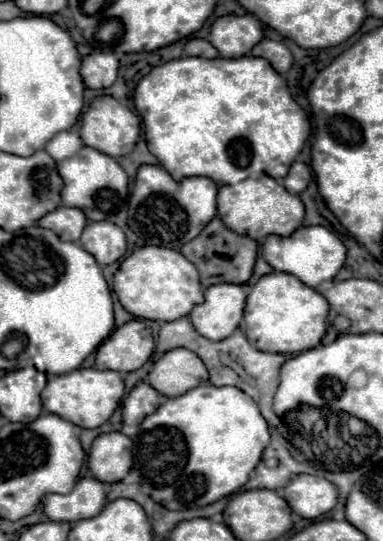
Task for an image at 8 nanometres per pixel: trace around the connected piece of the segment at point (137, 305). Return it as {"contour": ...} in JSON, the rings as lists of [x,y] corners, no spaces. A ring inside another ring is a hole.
{"contour":[[[143,246],[125,258],[115,272],[113,288],[121,306],[143,320],[177,320],[205,302],[197,268],[181,252],[161,246]]]}

